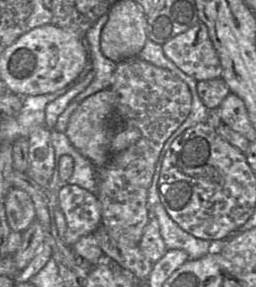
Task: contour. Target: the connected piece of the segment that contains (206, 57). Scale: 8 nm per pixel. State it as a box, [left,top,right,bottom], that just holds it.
[162,21,222,82]

